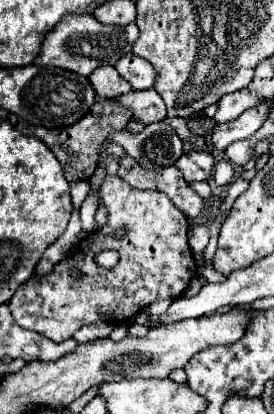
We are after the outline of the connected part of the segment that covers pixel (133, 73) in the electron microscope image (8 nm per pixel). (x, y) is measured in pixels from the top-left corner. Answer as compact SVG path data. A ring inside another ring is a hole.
M127 53L125 57L121 57L117 61L115 67L121 73L121 77L125 77L131 83L131 87L135 91L143 91L143 89L153 89L155 87L157 71L143 57Z

